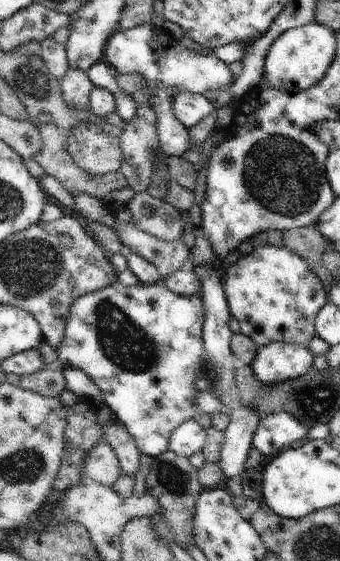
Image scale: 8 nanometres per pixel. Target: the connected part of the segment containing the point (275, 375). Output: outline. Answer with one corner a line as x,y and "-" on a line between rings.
277,342
259,347
250,365
255,377
268,387
304,376
314,364
309,347

